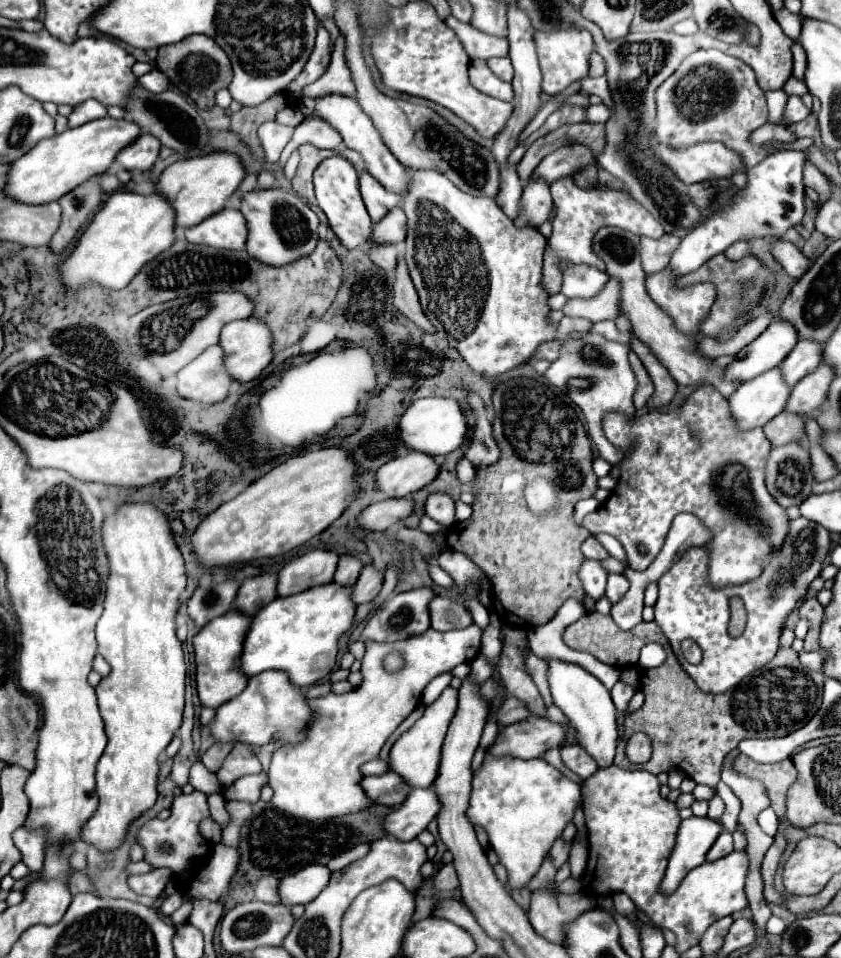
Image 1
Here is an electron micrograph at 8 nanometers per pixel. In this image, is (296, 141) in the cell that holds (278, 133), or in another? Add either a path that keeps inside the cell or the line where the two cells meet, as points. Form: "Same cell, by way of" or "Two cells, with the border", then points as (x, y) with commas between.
Two cells, with the border (277, 163), (279, 161), (283, 148), (285, 148), (285, 146), (289, 143), (289, 140), (291, 140), (291, 138), (293, 137), (294, 132)

